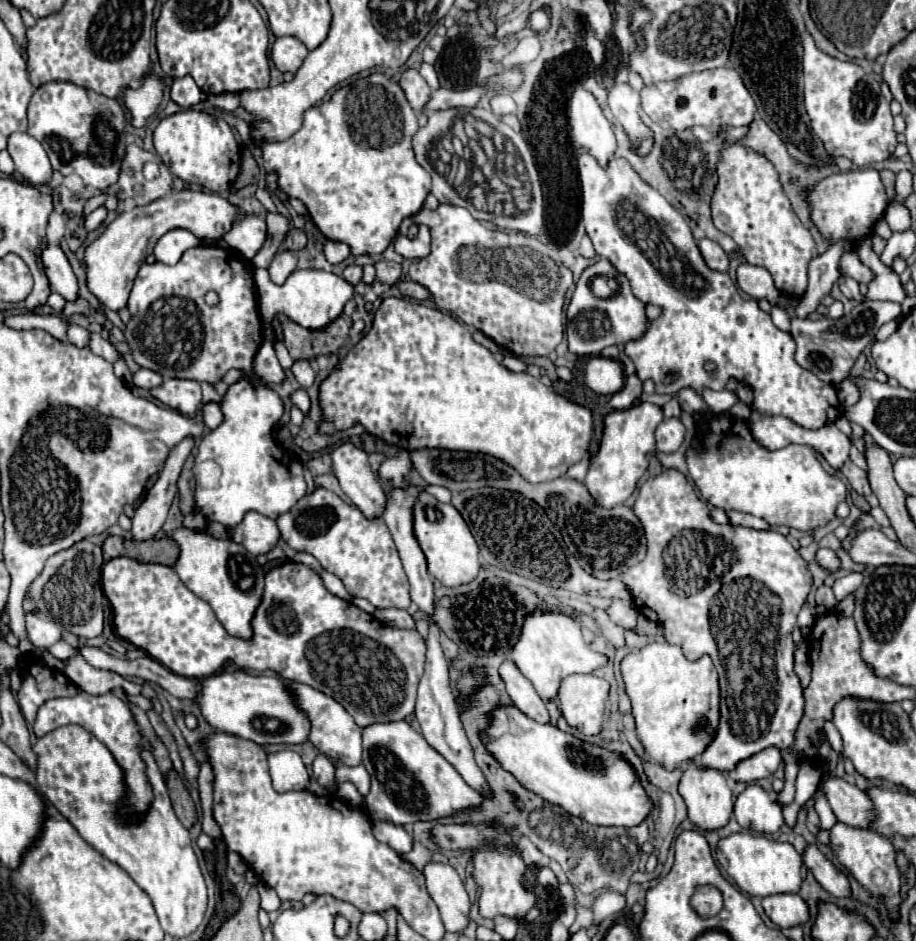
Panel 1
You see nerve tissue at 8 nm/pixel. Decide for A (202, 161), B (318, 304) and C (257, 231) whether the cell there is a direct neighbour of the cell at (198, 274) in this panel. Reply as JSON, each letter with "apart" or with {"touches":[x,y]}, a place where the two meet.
{"A":"apart","B":{"touches":[257,298]},"C":{"touches":[239,254]}}

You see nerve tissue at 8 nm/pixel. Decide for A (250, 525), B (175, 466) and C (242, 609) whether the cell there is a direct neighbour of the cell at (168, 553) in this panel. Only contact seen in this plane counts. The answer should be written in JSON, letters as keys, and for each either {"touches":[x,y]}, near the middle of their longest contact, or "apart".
{"A":"apart","B":{"touches":[144,540]},"C":{"touches":[179,550]}}

